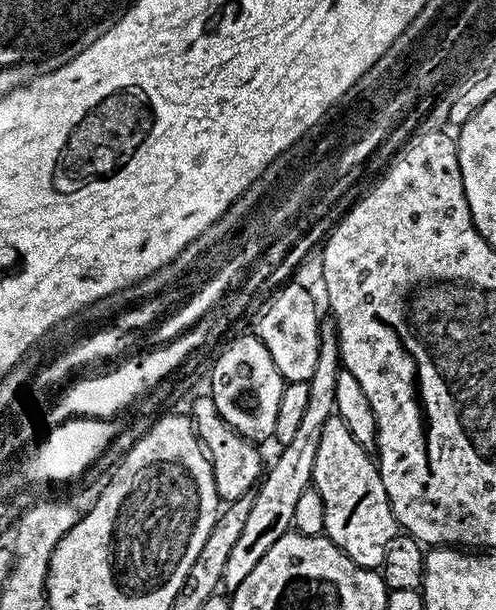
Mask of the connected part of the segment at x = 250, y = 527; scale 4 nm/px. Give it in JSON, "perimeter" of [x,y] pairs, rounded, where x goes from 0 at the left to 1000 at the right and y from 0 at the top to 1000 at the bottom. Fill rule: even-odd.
{"perimeter":[[[655,521],[647,528],[647,572],[643,593],[635,600],[635,613],[623,625],[623,651],[619,672],[611,679],[611,692],[603,692],[603,705],[565,736],[558,756],[540,762],[512,805],[512,823],[506,838],[498,843],[496,861],[466,902],[464,913],[452,930],[448,962],[462,970],[478,966],[482,957],[506,941],[506,934],[530,908],[538,905],[571,879],[585,870],[595,843],[595,828],[613,807],[625,805],[635,764],[635,743],[643,738],[643,718],[651,711],[651,698],[659,685],[675,680],[675,626],[692,607],[688,595],[688,569],[679,552],[679,533],[669,523]]]}

